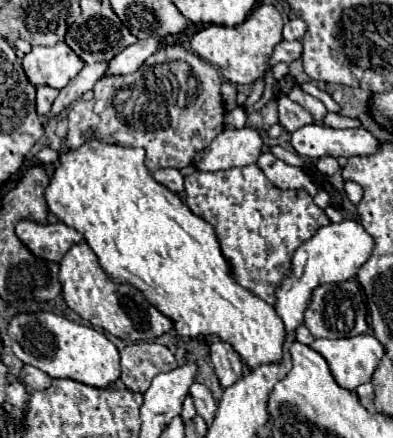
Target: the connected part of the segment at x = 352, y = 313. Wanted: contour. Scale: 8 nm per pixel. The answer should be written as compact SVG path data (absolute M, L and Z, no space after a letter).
M348 279L342 283L328 283L318 285L312 291L310 303L304 311L304 325L310 329L314 337L326 337L326 339L340 339L340 337L356 337L368 331L366 323L366 307L362 301L360 285L356 279Z

